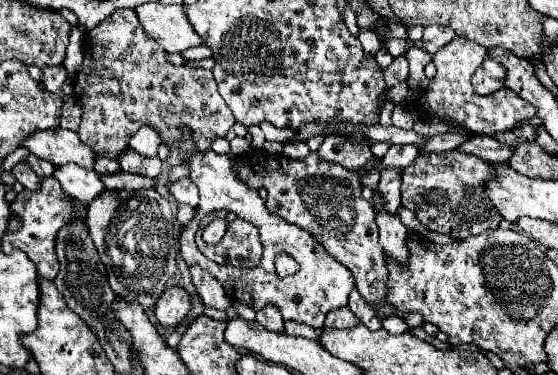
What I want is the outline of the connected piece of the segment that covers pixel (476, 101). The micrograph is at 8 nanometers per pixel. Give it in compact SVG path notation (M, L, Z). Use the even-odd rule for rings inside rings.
M456 36L450 44L446 44L442 50L438 50L432 60L436 64L436 76L430 80L430 86L422 100L414 102L414 108L430 118L442 118L450 120L462 130L468 130L472 134L486 134L494 136L496 132L508 132L514 130L516 124L528 122L536 116L536 108L522 100L514 90L502 90L488 96L478 96L472 88L472 72L482 64L488 50L480 44L474 44L472 40L466 40L462 36Z

